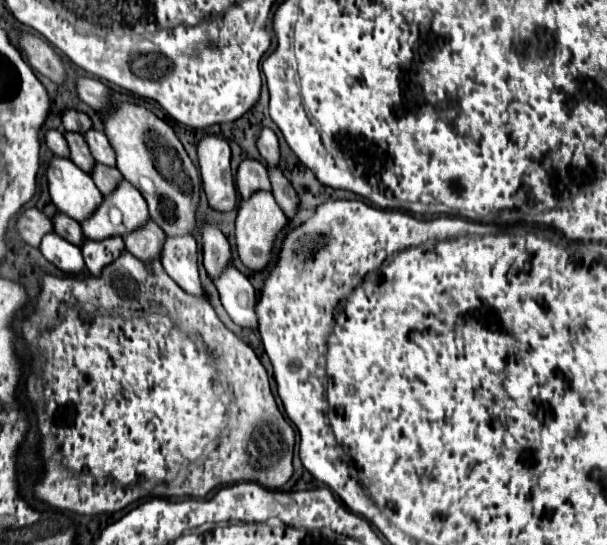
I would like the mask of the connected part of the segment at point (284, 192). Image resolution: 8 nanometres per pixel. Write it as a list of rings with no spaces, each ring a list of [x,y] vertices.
[[[268,166],[268,178],[270,178],[270,184],[272,184],[272,194],[278,202],[278,206],[284,210],[284,214],[288,218],[292,218],[292,214],[296,212],[298,208],[298,196],[294,192],[294,188],[290,186],[290,182],[284,178],[284,174],[276,168],[270,168]]]

